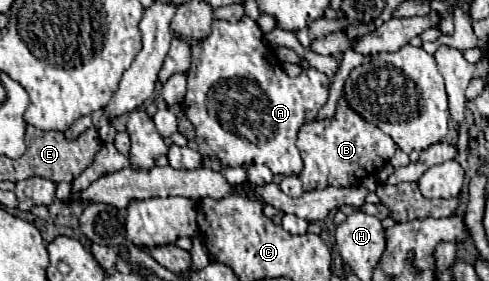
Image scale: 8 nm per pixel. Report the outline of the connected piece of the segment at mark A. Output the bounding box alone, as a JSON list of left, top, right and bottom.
[185,17,329,175]

